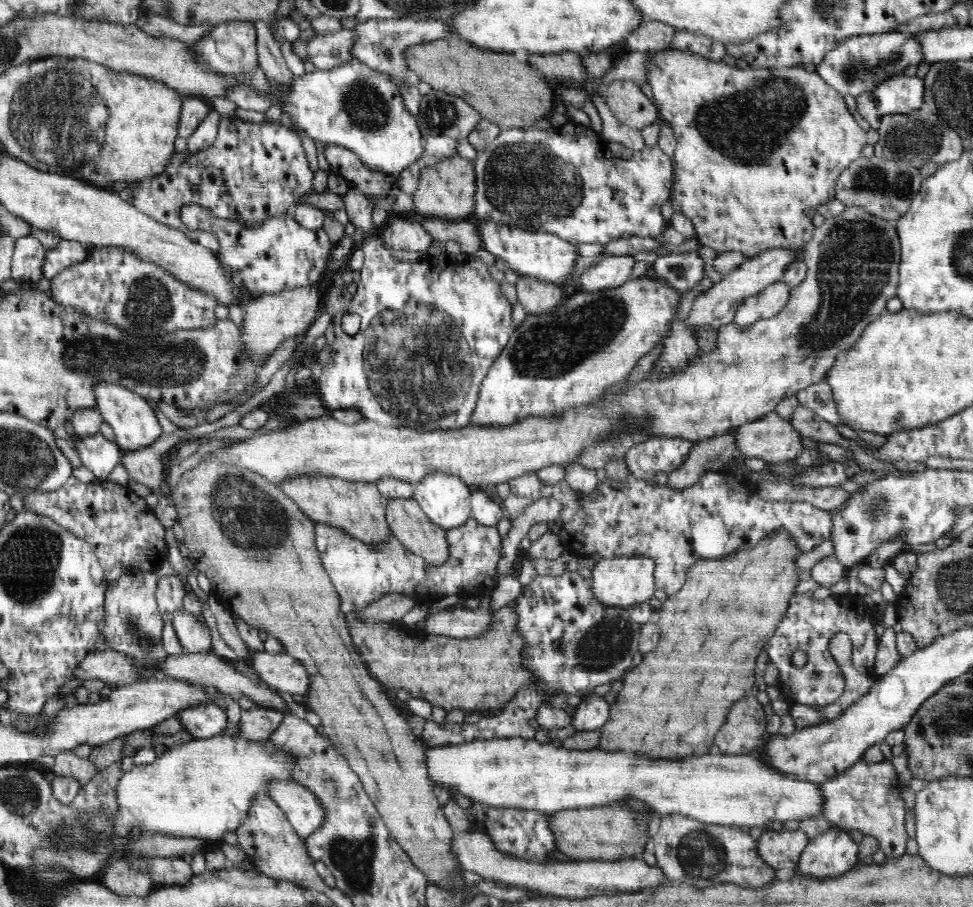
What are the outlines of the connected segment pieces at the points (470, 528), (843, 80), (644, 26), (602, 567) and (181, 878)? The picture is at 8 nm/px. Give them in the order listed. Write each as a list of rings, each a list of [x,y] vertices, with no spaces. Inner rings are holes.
[[[470,517],[466,524],[455,529],[445,530],[447,534],[450,560],[442,565],[430,565],[424,558],[411,554],[404,548],[394,536],[386,546],[368,546],[364,541],[358,541],[348,533],[326,524],[315,524],[315,543],[321,556],[321,563],[331,578],[331,584],[336,587],[336,593],[343,604],[344,615],[365,610],[368,604],[372,604],[384,596],[390,594],[402,594],[415,599],[415,603],[434,604],[443,597],[450,595],[474,596],[484,598],[498,582],[496,565],[501,559],[500,532],[496,526],[480,525],[476,519]]]
[[[884,33],[858,35],[847,38],[834,50],[824,55],[823,61],[816,67],[819,74],[834,90],[843,95],[857,97],[860,93],[867,93],[876,83],[889,79],[891,76],[902,75],[906,66],[922,63],[921,50],[915,34]]]
[[[642,20],[640,26],[636,30],[632,30],[623,45],[631,51],[657,51],[666,49],[668,44],[672,42],[677,28],[670,26],[665,22],[658,22],[655,20]]]
[[[642,556],[603,558],[592,569],[590,593],[602,606],[622,608],[622,610],[637,603],[649,602],[657,590],[653,580],[653,566],[652,560]]]
[[[156,857],[151,870],[155,885],[185,885],[193,876],[191,864],[180,857]]]

